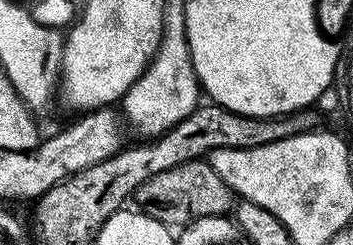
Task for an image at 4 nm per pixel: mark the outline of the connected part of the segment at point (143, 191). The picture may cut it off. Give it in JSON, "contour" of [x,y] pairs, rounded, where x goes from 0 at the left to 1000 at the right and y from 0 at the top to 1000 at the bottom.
{"contour":[[[592,649],[535,653],[487,694],[465,694],[391,763],[388,845],[414,878],[473,922],[524,922],[550,898],[592,882],[643,878],[666,845],[669,792],[601,694]]]}

